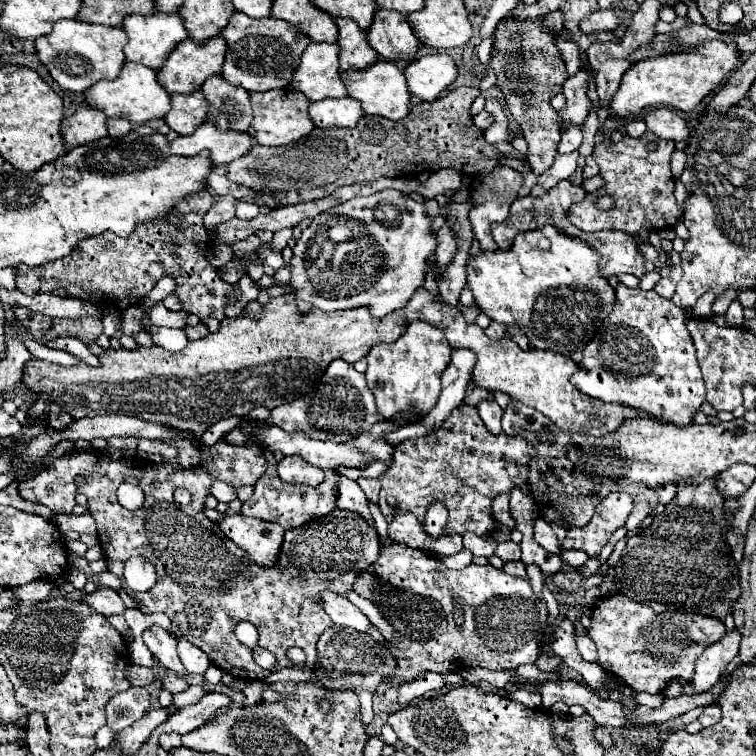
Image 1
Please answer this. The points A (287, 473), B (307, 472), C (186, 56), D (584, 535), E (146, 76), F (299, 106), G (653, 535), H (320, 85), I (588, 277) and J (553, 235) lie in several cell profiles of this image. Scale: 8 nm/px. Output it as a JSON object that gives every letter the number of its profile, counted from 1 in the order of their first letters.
{"A":1,"B":1,"C":2,"D":3,"E":4,"F":5,"G":6,"H":7,"I":8,"J":8}

